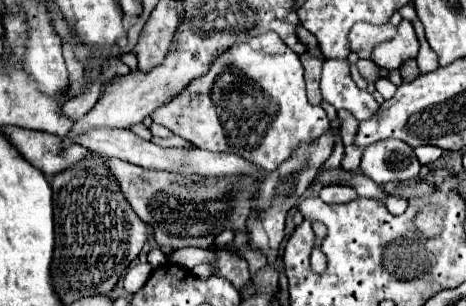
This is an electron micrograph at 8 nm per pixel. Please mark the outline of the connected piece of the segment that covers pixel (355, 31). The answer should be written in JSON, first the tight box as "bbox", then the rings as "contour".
{"bbox":[348,22,398,58],"contour":[[[356,22],[348,34],[348,46],[352,52],[358,54],[358,58],[372,58],[374,46],[390,40],[396,36],[398,28],[390,22],[386,26],[372,26],[366,22]]]}

